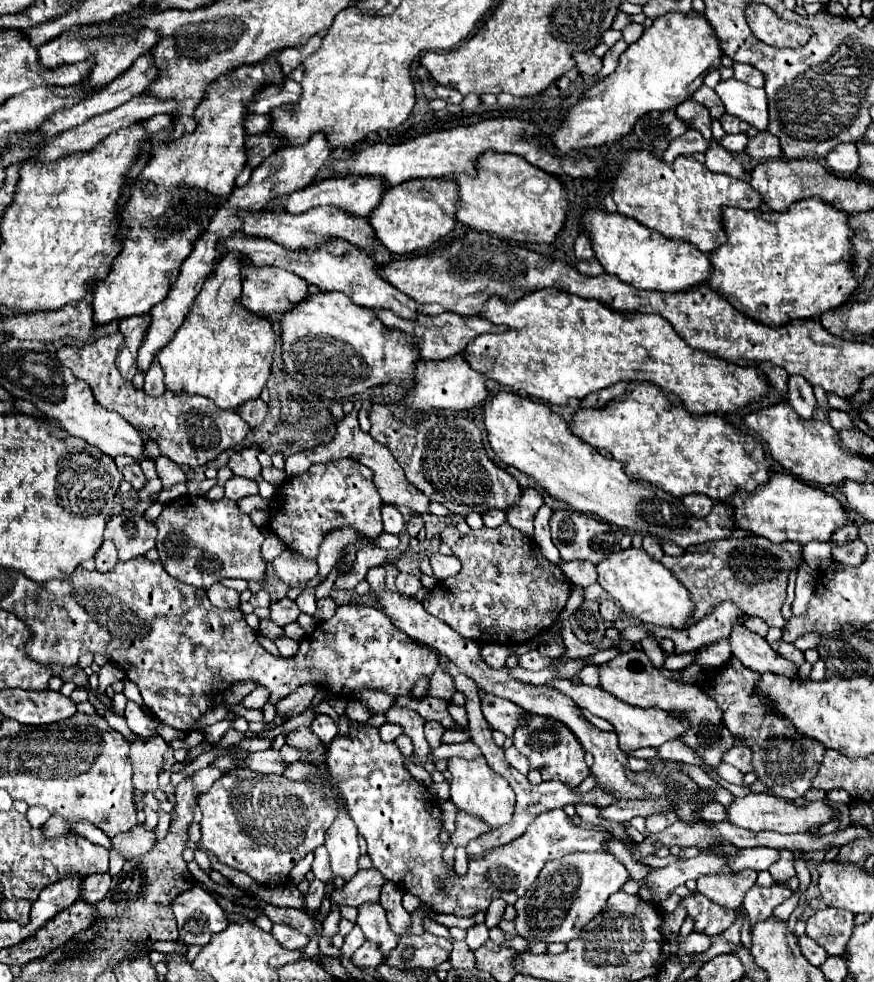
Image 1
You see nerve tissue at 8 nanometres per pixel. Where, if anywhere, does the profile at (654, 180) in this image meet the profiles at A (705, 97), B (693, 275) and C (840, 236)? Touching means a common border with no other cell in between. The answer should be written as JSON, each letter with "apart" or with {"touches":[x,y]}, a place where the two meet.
{"A":"apart","B":{"touches":[661,233]},"C":{"touches":[723,225]}}

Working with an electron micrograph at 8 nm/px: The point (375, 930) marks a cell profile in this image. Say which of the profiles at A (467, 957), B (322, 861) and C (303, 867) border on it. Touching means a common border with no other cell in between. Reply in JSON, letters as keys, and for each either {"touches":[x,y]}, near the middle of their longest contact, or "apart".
{"A":"apart","B":"apart","C":"apart"}

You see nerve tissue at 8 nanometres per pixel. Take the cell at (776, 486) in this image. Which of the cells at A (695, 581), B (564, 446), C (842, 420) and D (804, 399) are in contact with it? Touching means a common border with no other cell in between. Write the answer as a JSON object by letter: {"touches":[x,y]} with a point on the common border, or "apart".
{"A":{"touches":[776,542]},"B":{"touches":[734,513]},"C":"apart","D":"apart"}

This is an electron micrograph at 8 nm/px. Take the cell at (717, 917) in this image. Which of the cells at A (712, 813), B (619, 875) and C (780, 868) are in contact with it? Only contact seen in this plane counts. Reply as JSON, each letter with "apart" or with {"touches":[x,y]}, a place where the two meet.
{"A":"apart","B":"apart","C":"apart"}

